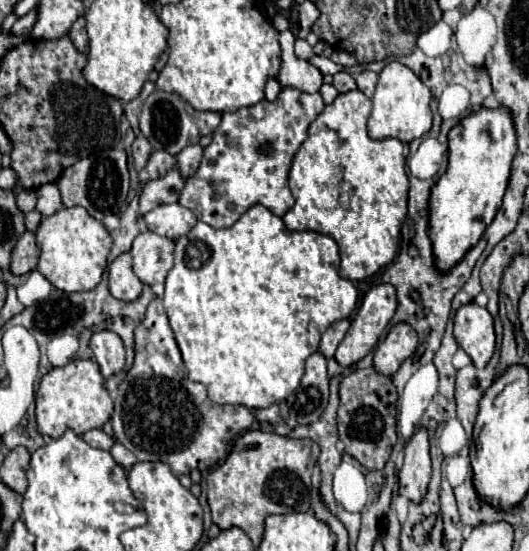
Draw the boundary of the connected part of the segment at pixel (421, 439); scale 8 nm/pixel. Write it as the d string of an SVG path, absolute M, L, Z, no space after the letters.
M419 428L405 444L405 460L399 470L399 494L411 502L421 502L431 478L429 436L425 428Z

